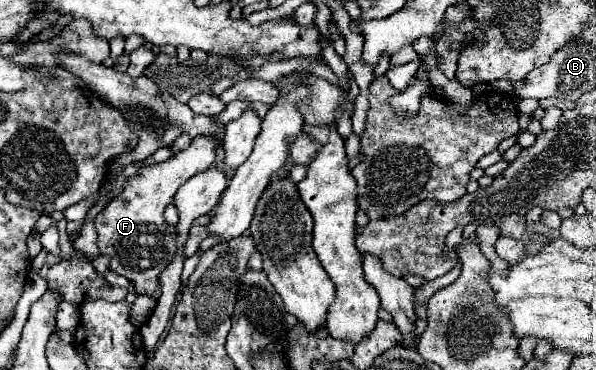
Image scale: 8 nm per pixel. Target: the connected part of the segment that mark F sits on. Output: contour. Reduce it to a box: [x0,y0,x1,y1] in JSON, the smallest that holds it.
[95,135,217,299]

